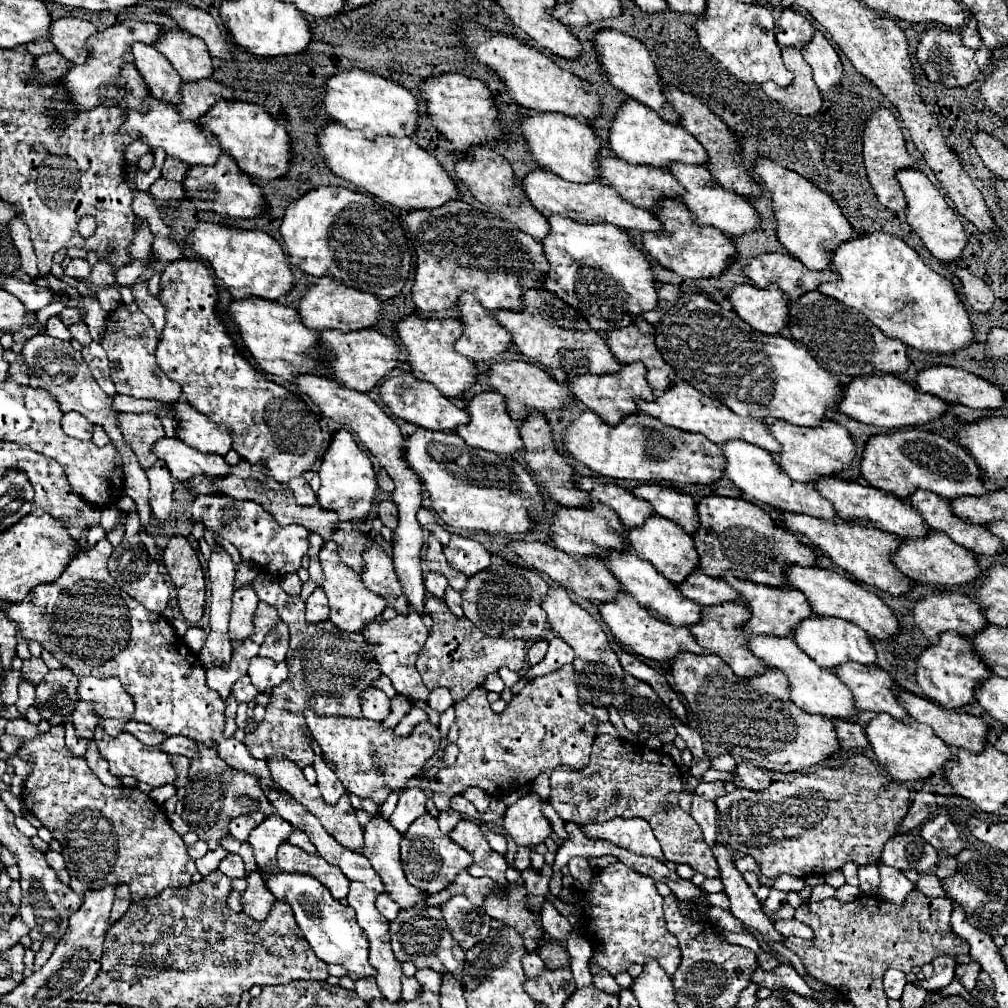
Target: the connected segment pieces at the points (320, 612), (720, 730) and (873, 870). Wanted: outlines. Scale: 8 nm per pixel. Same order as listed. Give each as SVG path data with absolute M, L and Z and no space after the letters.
M316 588L306 600L306 620L308 622L322 622L322 620L328 620L328 614L330 614L328 598L322 588Z
M680 654L672 660L672 676L676 688L684 696L688 704L688 724L708 742L724 746L734 758L756 760L762 764L762 770L776 772L802 772L802 768L810 768L820 764L824 758L832 758L840 752L838 736L834 730L834 722L824 716L814 716L800 710L788 694L788 678L784 672L770 668L768 672L754 678L738 678L728 664L714 656L696 656L696 654Z
M864 864L858 866L858 880L860 880L860 894L866 896L876 896L878 892L878 884L880 884L880 874L878 874L878 866L876 864Z

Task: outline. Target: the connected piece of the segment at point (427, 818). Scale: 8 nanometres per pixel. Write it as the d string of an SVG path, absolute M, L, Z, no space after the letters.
M424 814L416 822L412 822L412 826L400 842L400 852L406 880L428 896L446 890L456 880L456 874L460 874L460 870L466 870L472 864L470 854L462 850L458 844L454 844L446 834L442 834L436 818L432 818L430 814Z

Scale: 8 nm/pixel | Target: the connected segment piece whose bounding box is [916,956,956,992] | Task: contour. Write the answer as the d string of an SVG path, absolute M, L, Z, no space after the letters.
M942 956L942 958L932 960L932 966L934 966L934 974L932 974L930 978L924 978L924 980L916 982L916 986L924 988L924 990L928 990L928 992L940 990L940 988L948 986L948 984L954 980L956 960L954 960L954 958L948 958L948 956Z

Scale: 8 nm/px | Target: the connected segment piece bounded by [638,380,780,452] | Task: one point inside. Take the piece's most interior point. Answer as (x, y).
(681, 406)

